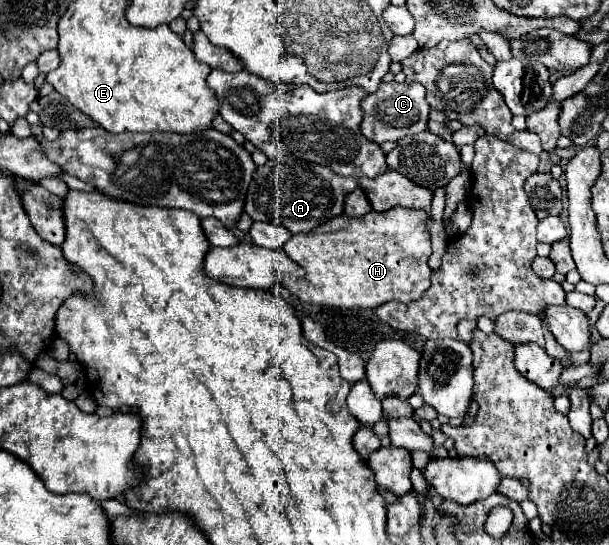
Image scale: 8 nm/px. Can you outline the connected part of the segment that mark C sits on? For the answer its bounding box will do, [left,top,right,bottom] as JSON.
[361,83,429,143]

